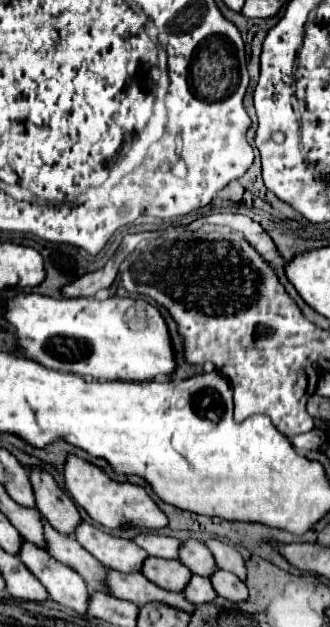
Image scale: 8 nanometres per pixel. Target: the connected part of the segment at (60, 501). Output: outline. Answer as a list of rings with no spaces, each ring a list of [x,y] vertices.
[[[29,468],[29,480],[35,492],[37,510],[49,518],[51,526],[71,536],[73,526],[81,522],[75,502],[59,488],[55,478],[43,468]]]

